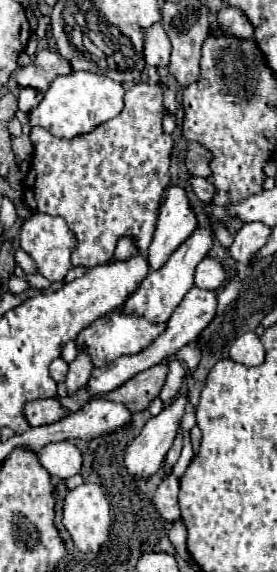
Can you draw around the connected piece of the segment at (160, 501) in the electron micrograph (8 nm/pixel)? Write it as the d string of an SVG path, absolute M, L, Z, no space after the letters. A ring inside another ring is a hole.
M168 474L166 480L160 482L154 494L154 506L160 512L160 516L168 522L176 522L180 518L180 506L178 506L178 478L174 474Z

